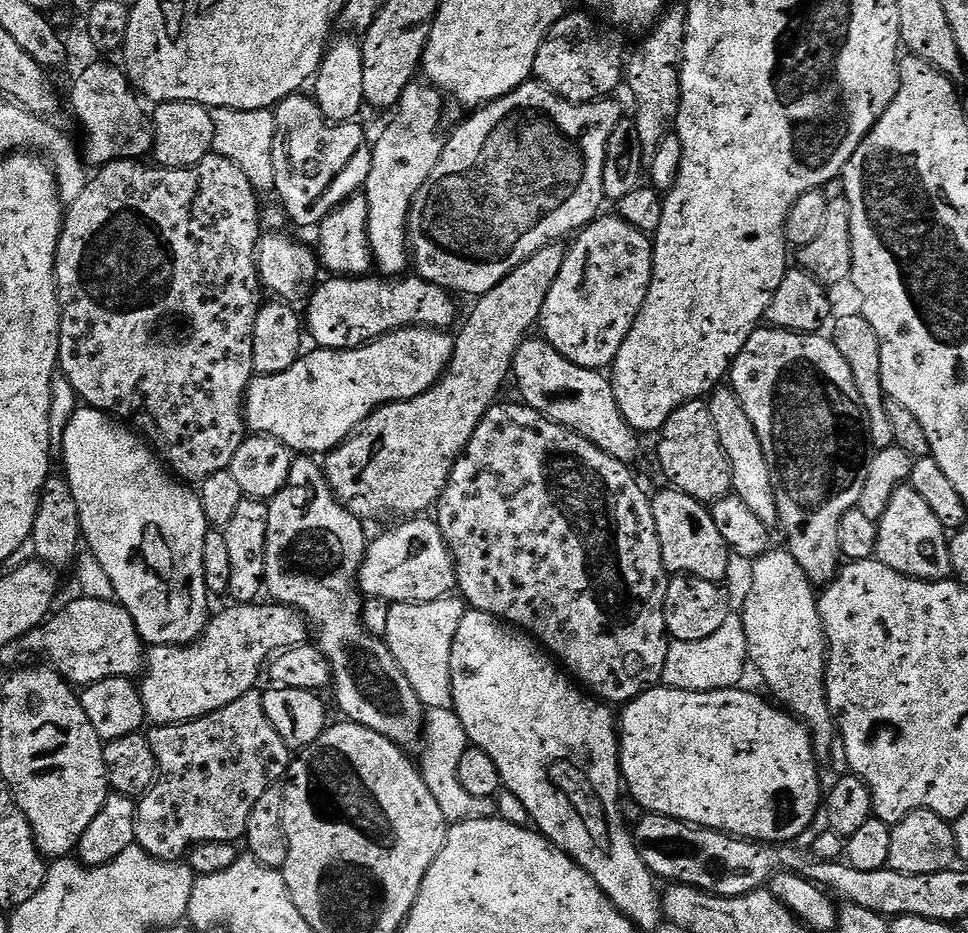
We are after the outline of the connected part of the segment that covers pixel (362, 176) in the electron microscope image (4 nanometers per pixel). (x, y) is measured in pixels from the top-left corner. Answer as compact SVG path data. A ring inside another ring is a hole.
M297 94L288 96L276 105L276 133L274 134L274 186L280 208L287 219L300 228L315 229L342 202L357 195L363 189L370 174L372 157L369 149L364 148L364 128L360 122L334 124L326 119L311 95Z

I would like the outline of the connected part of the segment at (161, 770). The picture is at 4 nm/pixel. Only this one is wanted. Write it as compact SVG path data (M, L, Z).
M250 691L200 719L155 725L149 729L147 737L154 750L158 773L151 790L144 793L137 803L135 834L140 848L160 861L175 863L199 844L239 841L248 826L247 855L267 868L283 869L288 853L288 839L284 833L284 790L280 786L269 787L287 775L292 750L282 742L266 718L263 695L259 691Z

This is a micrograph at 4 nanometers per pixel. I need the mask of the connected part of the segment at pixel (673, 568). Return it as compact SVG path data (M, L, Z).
M671 486L665 489L665 492L651 497L654 526L664 567L672 574L723 581L723 576L728 572L730 549L726 542L722 542L722 534L718 526L714 526L711 511L701 501L690 498L690 494L682 494Z

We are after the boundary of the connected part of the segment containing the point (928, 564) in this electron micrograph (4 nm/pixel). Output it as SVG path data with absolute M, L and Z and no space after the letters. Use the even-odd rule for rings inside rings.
M910 486L899 488L890 498L886 510L878 521L878 544L875 559L880 560L890 570L914 580L947 580L952 576L950 562L949 529L938 522L930 506Z

